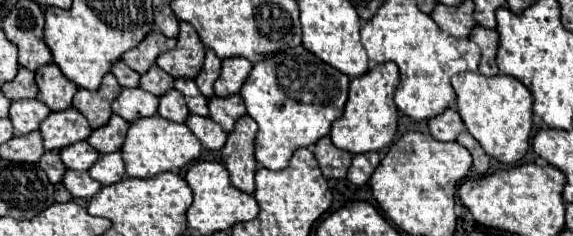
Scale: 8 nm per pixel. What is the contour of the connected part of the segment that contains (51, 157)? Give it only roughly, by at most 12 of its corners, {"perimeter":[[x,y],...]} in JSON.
{"perimeter":[[60,153],[40,157],[38,165],[52,183],[60,183],[66,167]]}

